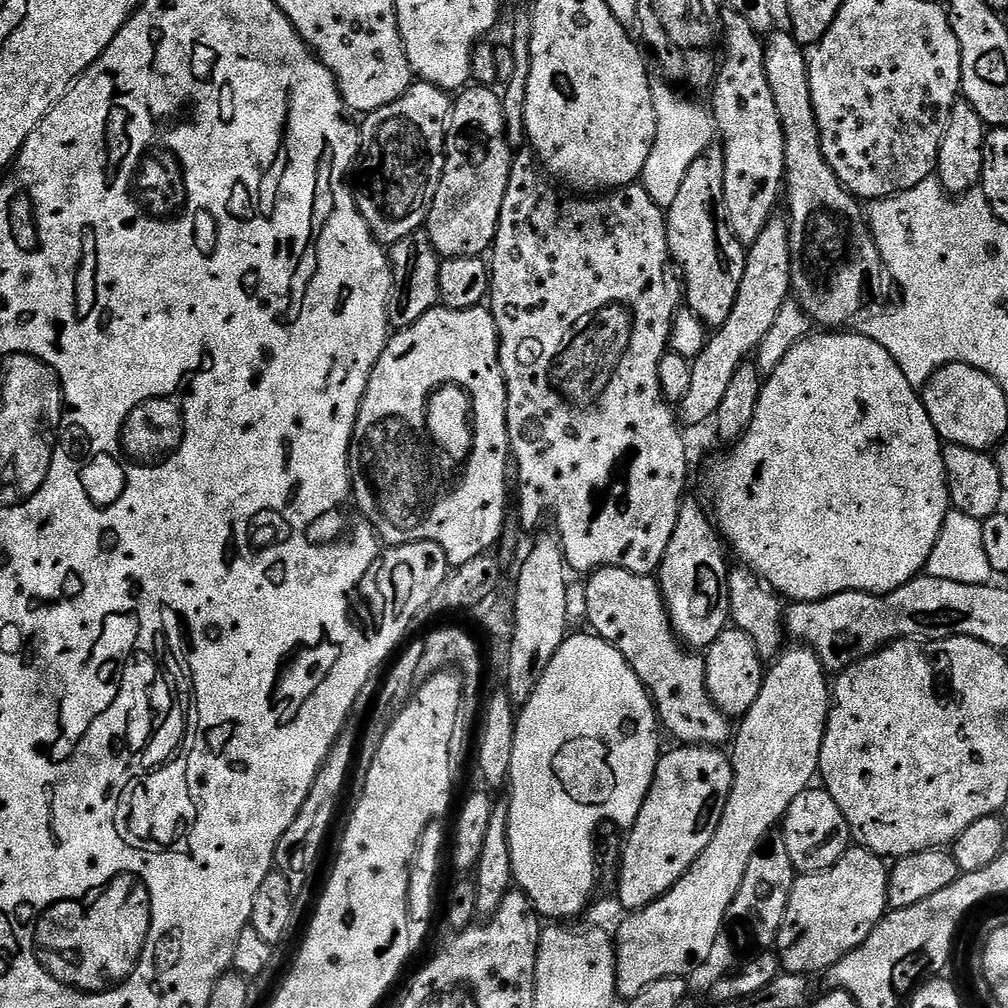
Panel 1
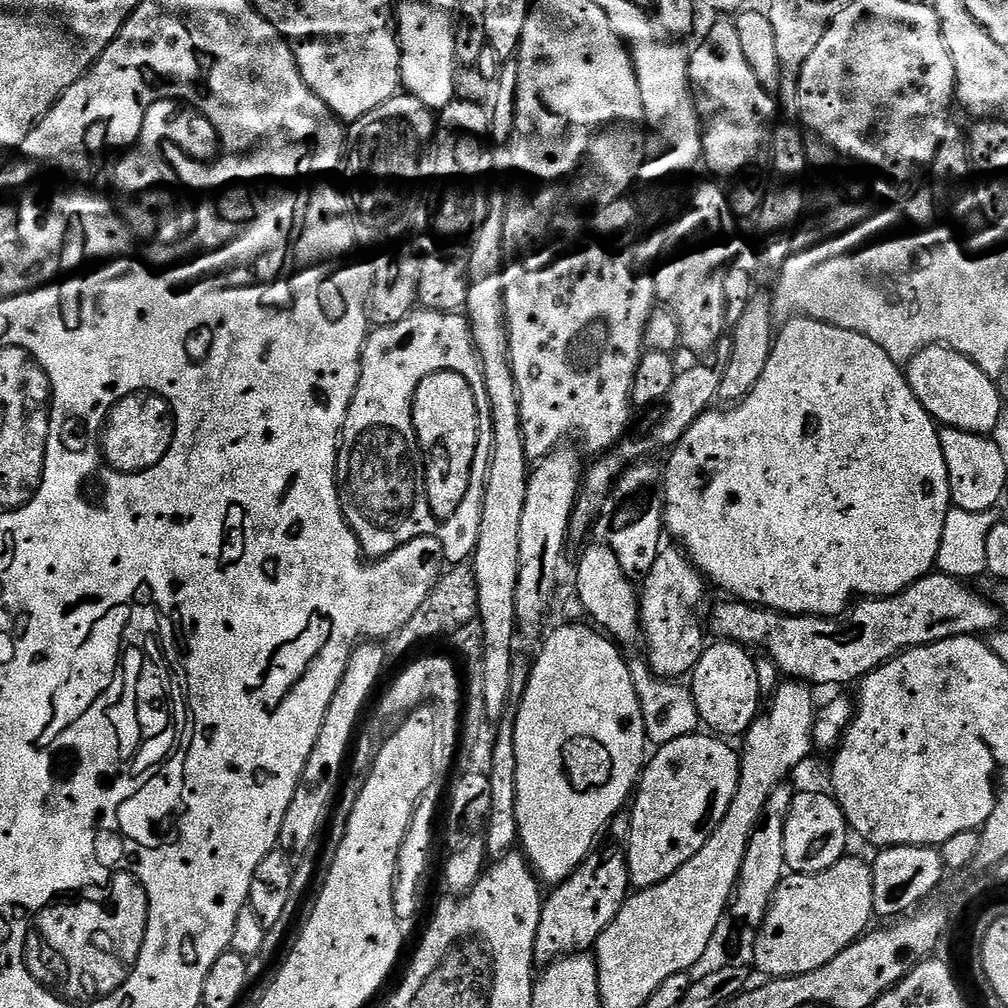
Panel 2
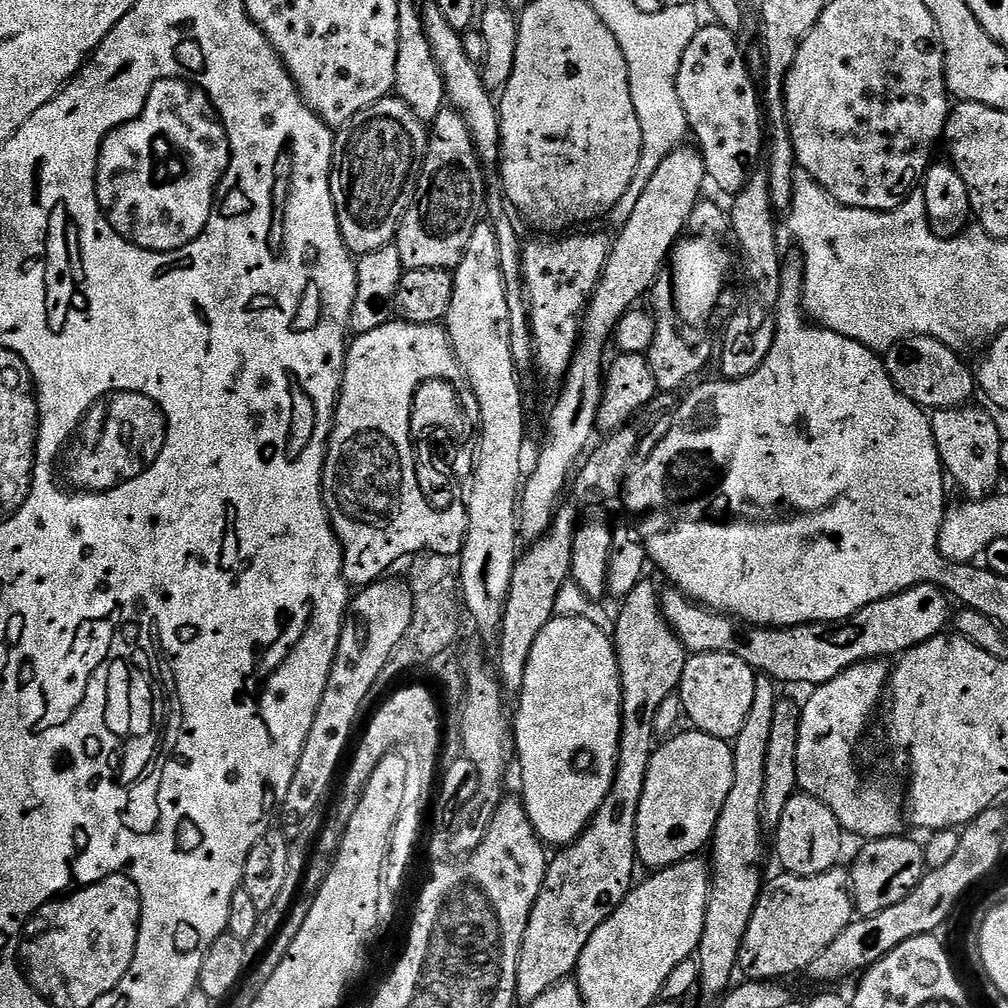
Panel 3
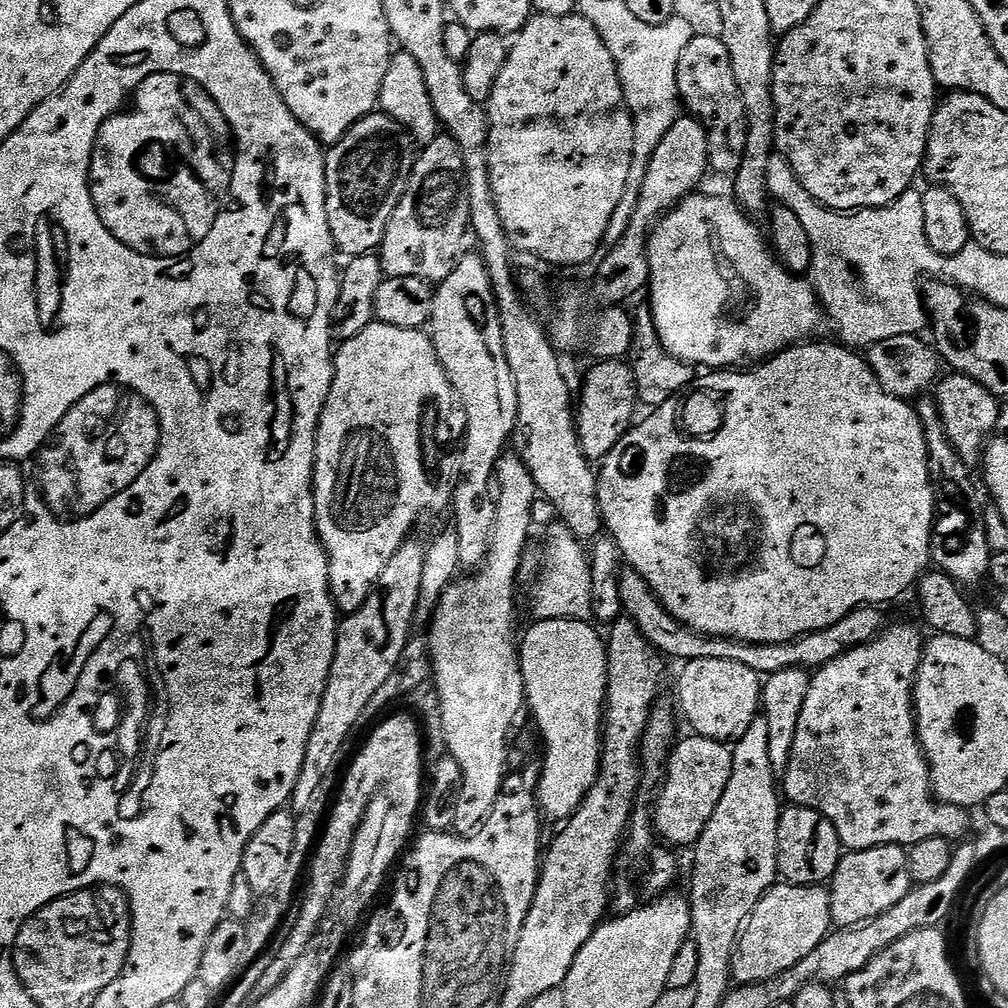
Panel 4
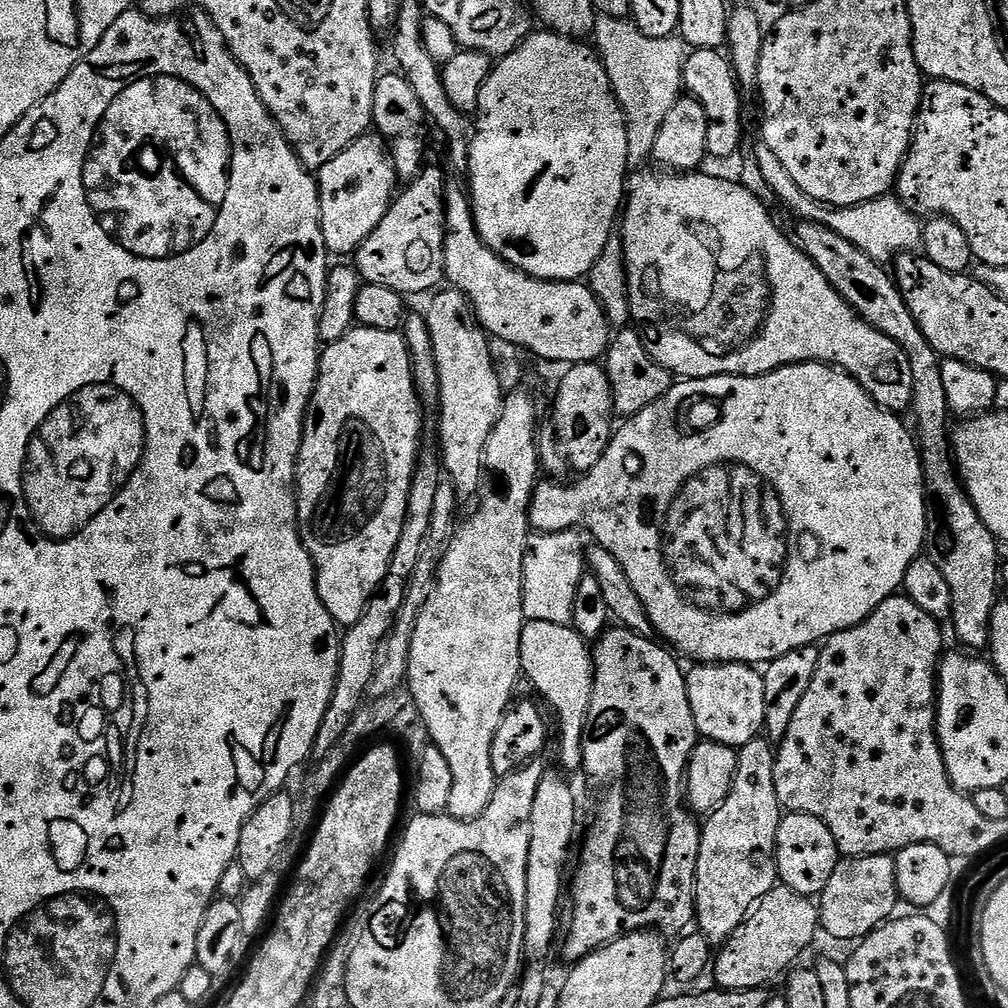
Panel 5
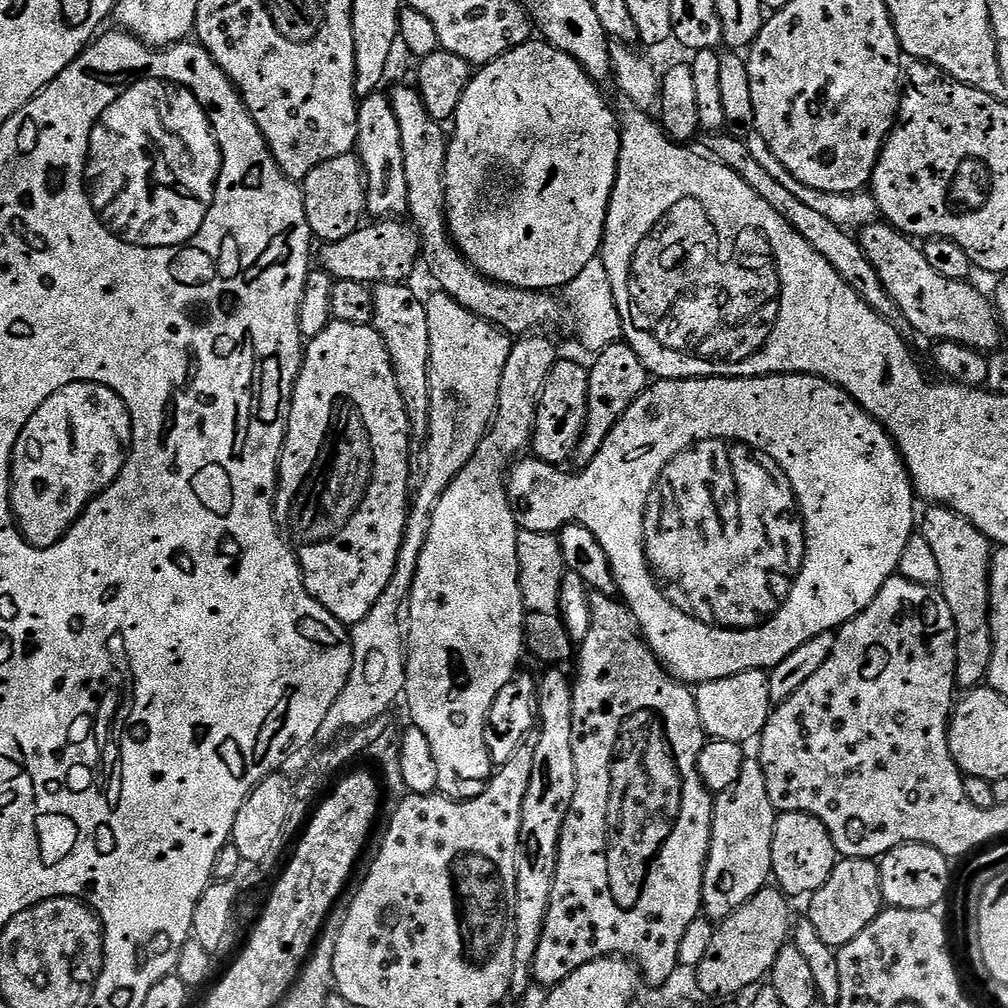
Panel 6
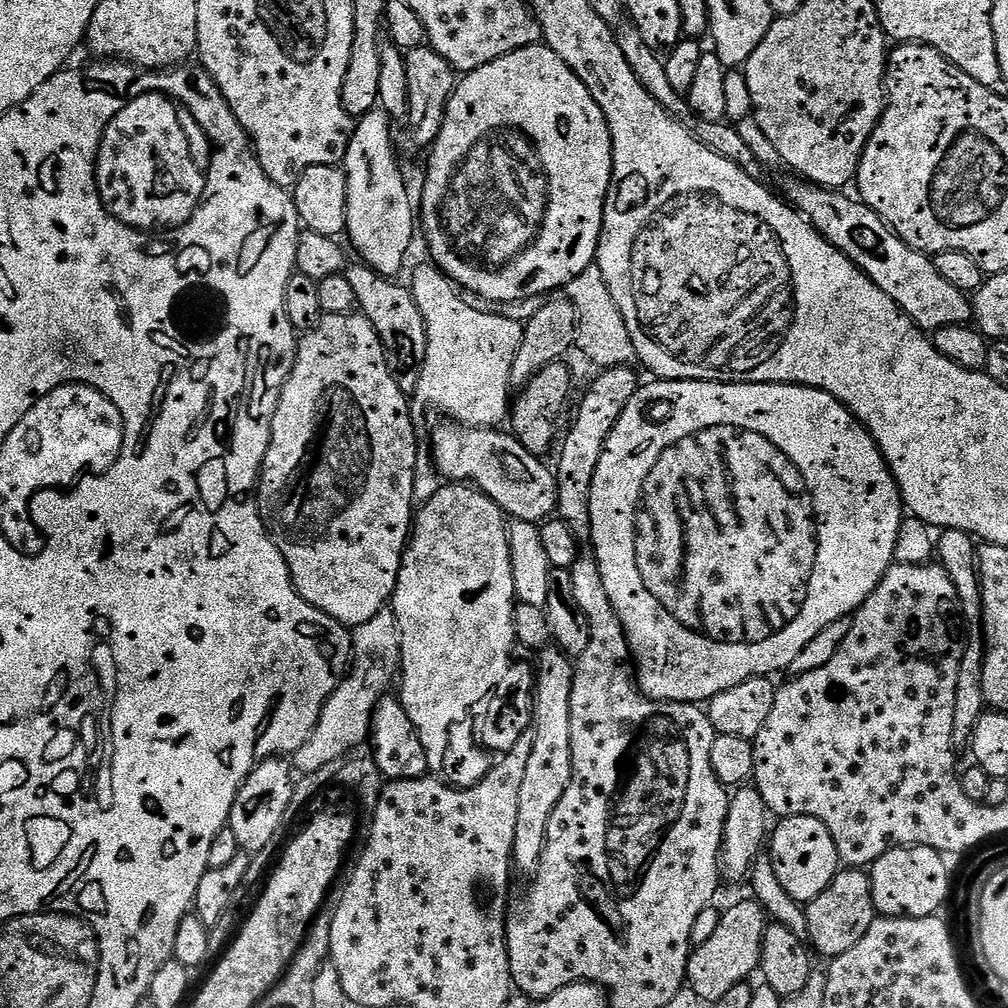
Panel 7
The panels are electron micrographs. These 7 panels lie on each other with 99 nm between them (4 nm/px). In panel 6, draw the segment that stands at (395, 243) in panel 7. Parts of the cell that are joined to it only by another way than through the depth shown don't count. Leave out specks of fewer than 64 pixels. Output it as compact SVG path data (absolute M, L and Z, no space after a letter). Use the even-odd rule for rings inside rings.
M387 95L366 96L358 104L358 139L355 151L364 165L364 178L368 185L369 213L376 218L400 218L408 211L406 170L402 154L402 130Z

